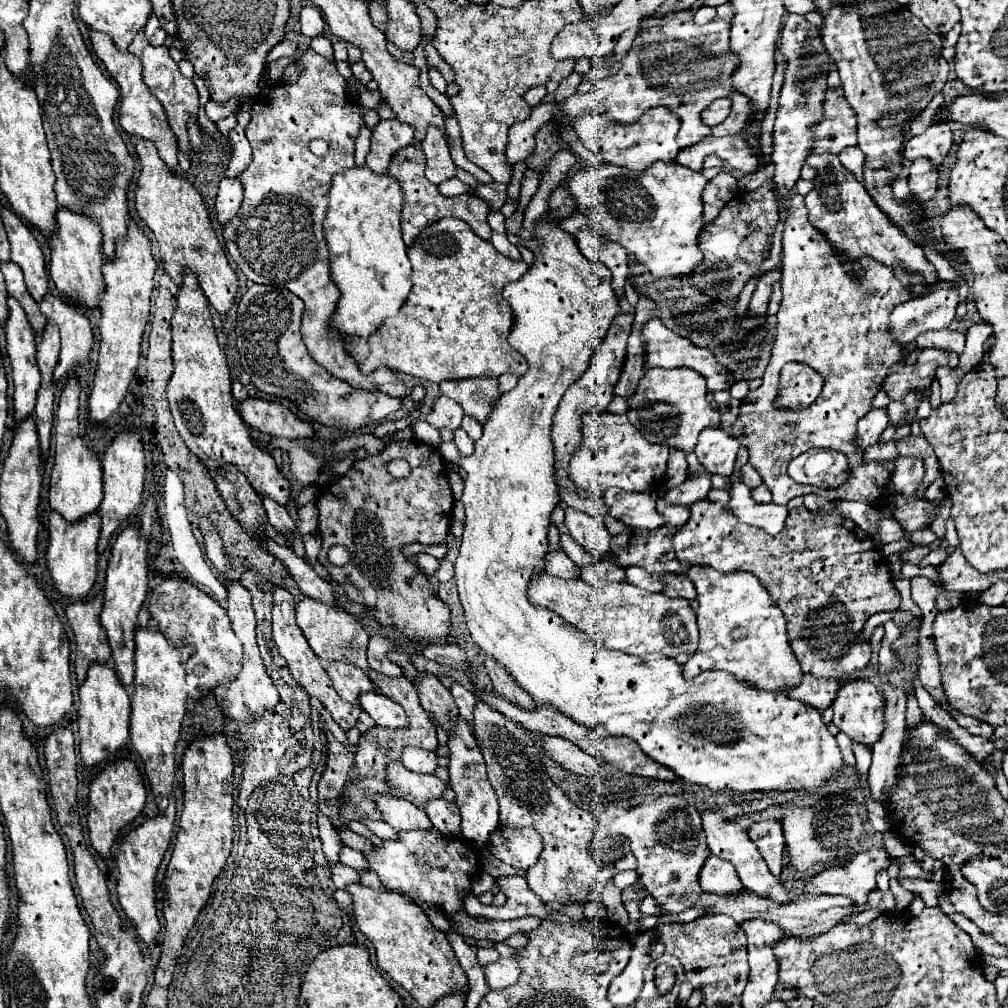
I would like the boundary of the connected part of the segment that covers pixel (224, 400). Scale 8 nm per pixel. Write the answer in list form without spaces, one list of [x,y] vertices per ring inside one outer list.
[[[192,271],[184,275],[184,285],[178,289],[172,335],[174,375],[168,383],[168,401],[176,429],[186,447],[206,465],[210,473],[216,473],[224,465],[236,465],[260,497],[270,497],[278,505],[286,507],[292,493],[290,483],[278,471],[272,455],[252,443],[248,427],[236,411],[226,355],[216,341],[214,325],[210,321],[208,299],[200,291],[200,285]]]

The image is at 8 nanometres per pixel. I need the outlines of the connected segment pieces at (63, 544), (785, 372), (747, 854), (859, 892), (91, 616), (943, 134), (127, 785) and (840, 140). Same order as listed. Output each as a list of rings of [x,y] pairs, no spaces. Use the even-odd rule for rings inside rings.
[[[56,511],[50,513],[50,541],[48,541],[46,561],[52,579],[56,583],[56,589],[62,595],[84,599],[90,593],[98,571],[98,551],[96,551],[98,535],[100,535],[98,513],[88,515],[88,519],[80,519],[80,523],[68,523],[60,513]]]
[[[800,362],[786,363],[780,372],[776,407],[800,411],[816,401],[822,391],[822,377],[812,367]]]
[[[706,811],[706,813],[702,815],[702,827],[704,827],[704,833],[706,833],[706,837],[708,837],[708,847],[710,847],[712,855],[730,861],[730,863],[734,865],[734,869],[736,869],[740,881],[744,883],[744,887],[746,887],[748,891],[752,891],[752,893],[756,893],[756,895],[760,895],[760,897],[770,897],[770,899],[774,899],[776,903],[788,903],[790,895],[788,895],[786,887],[780,883],[780,879],[778,879],[776,875],[772,875],[772,873],[768,871],[768,867],[766,867],[762,855],[760,855],[760,851],[756,849],[756,845],[754,845],[752,839],[748,837],[748,833],[744,833],[744,831],[740,829],[738,823],[726,821],[720,811],[716,811],[716,813]]]
[[[872,847],[872,849],[860,851],[860,853],[856,853],[846,865],[828,867],[828,869],[820,871],[816,877],[812,877],[812,879],[806,883],[804,891],[806,891],[806,893],[812,893],[812,895],[844,895],[844,897],[850,897],[852,905],[856,907],[854,915],[858,915],[858,913],[862,913],[864,905],[868,903],[868,895],[876,889],[876,875],[878,875],[878,871],[888,869],[890,861],[892,861],[892,859],[890,859],[890,855],[888,855],[884,849]]]
[[[96,595],[92,599],[84,599],[66,607],[68,623],[76,635],[76,679],[78,681],[84,681],[90,663],[94,661],[108,663],[112,657],[106,631],[100,625],[102,603],[104,603],[102,595]]]
[[[934,123],[922,135],[916,135],[908,141],[904,155],[910,157],[926,157],[940,167],[952,147],[952,131],[948,123]]]
[[[122,759],[106,765],[90,783],[88,795],[88,831],[92,847],[106,859],[112,859],[112,845],[124,825],[134,821],[146,803],[146,789],[142,775],[134,761]]]
[[[826,89],[824,113],[812,129],[812,149],[810,153],[834,153],[856,143],[856,113],[844,99],[844,89]]]

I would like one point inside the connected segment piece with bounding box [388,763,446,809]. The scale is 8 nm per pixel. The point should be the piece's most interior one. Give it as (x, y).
(417, 788)

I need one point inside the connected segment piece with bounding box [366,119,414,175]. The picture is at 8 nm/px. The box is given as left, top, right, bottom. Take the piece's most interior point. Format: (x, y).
(389, 136)

